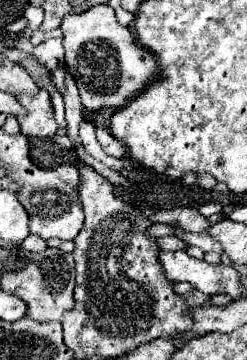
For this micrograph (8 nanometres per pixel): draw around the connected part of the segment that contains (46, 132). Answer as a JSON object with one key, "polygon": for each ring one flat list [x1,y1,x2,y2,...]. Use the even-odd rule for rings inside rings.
{"polygon":[[45,90,37,94,17,94,17,100,27,110,25,116,19,116,21,134,37,136,37,138,51,138,57,130,57,120,51,104,51,96]]}

